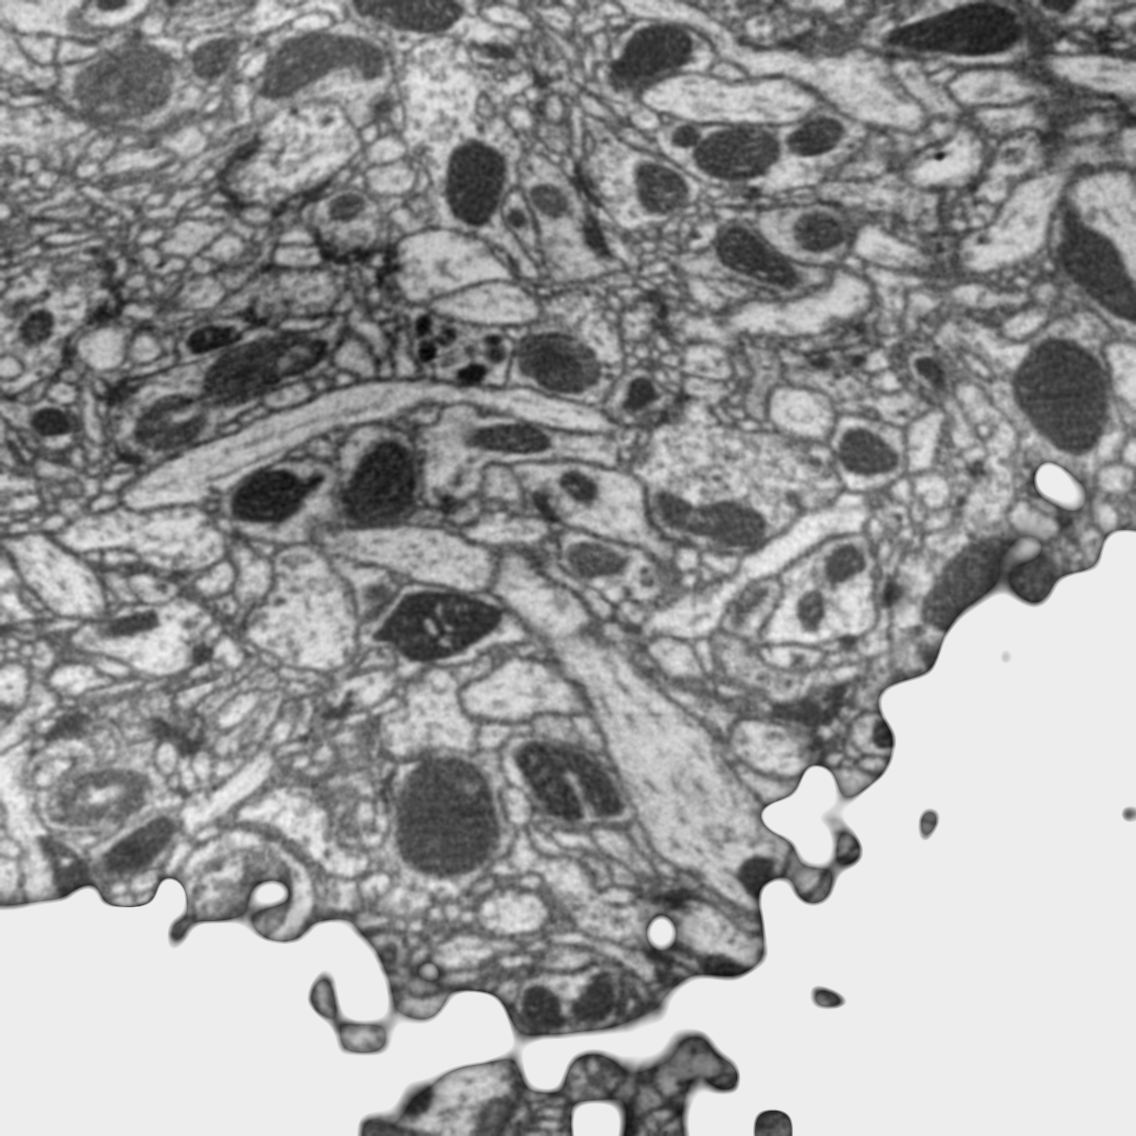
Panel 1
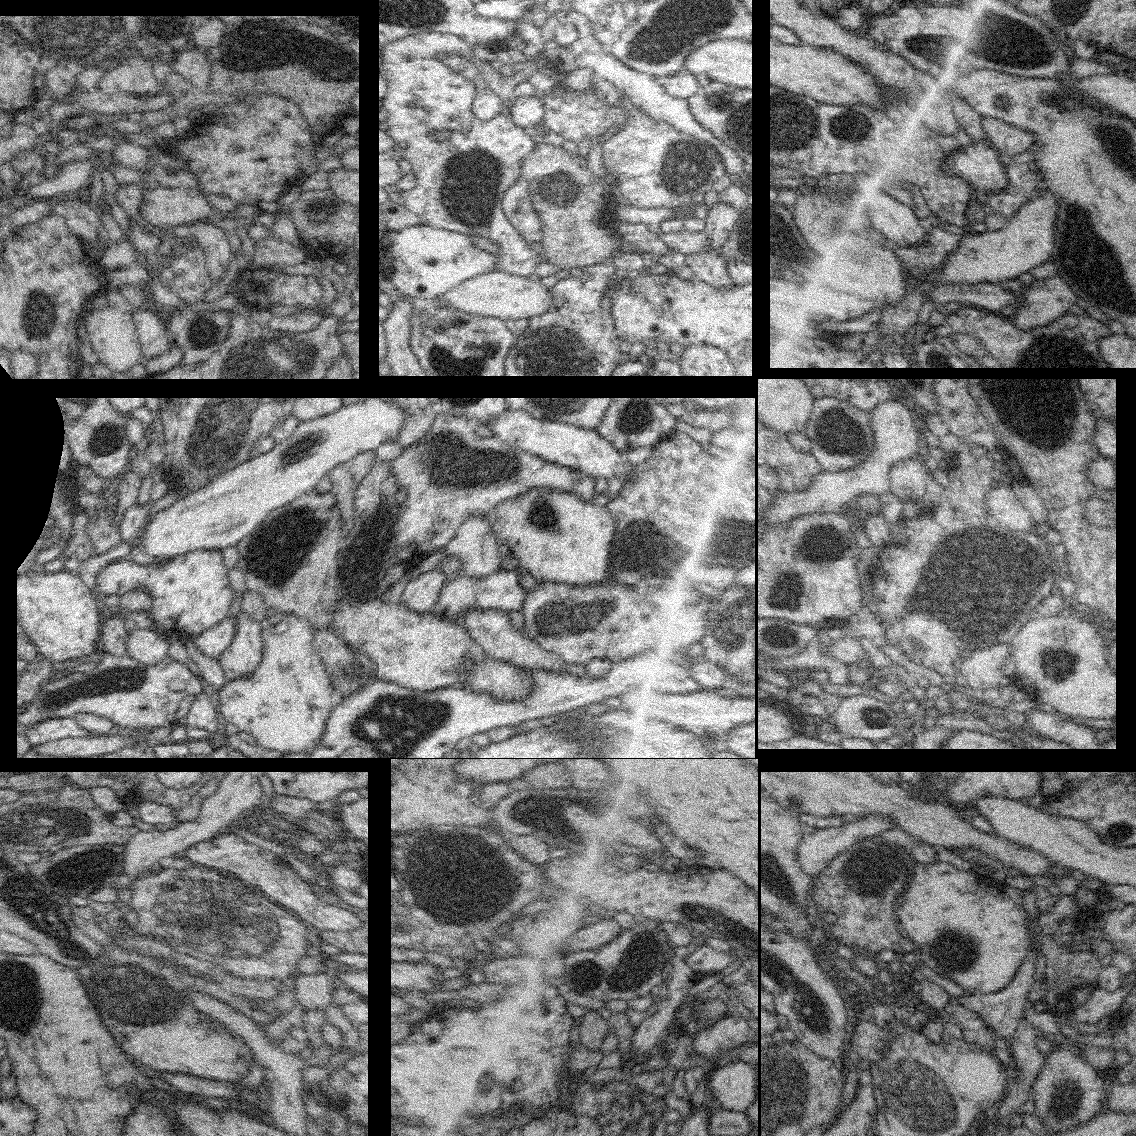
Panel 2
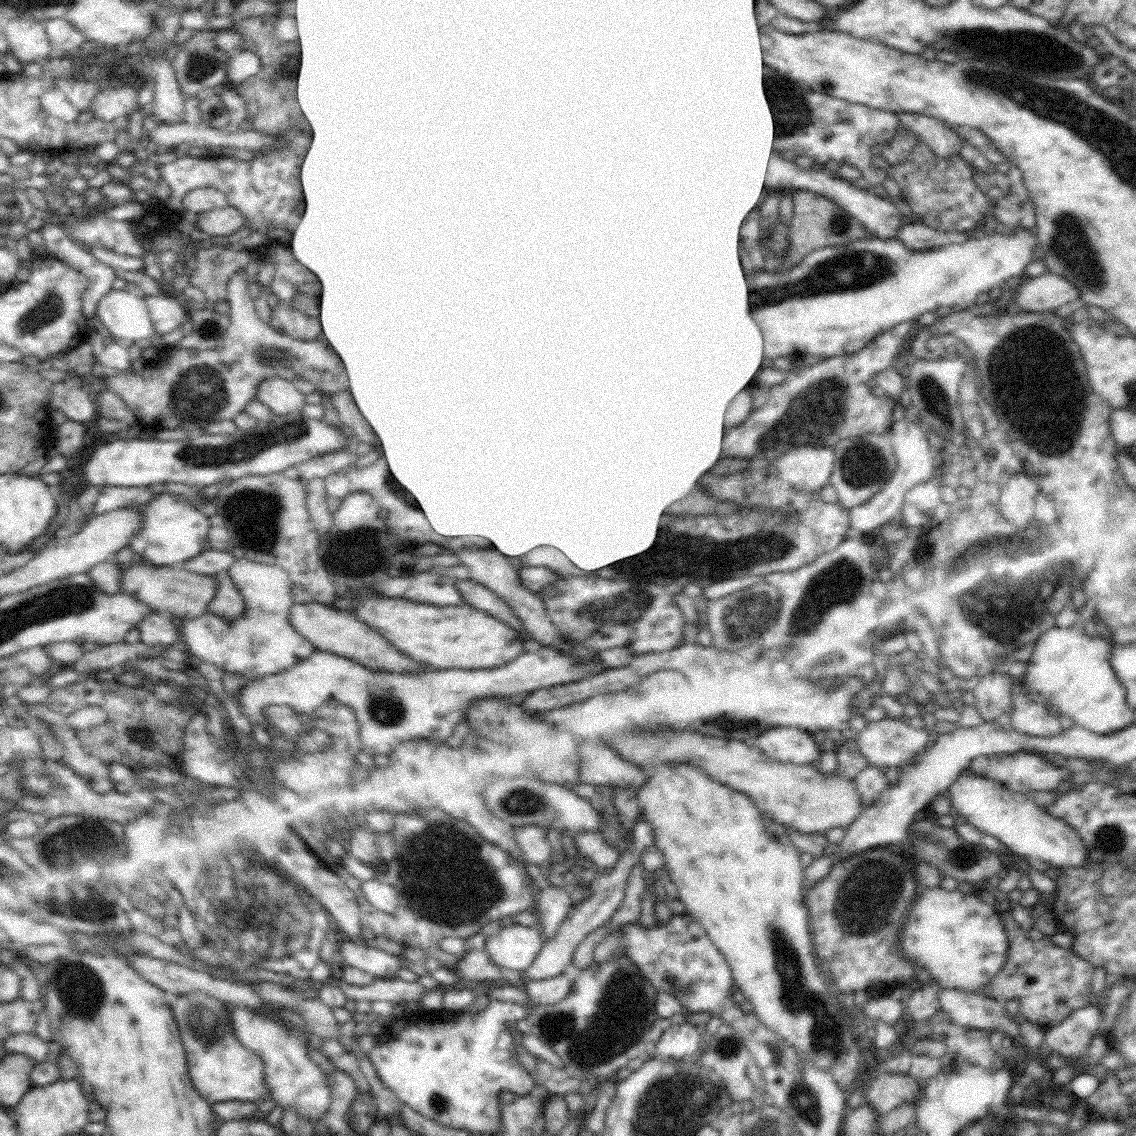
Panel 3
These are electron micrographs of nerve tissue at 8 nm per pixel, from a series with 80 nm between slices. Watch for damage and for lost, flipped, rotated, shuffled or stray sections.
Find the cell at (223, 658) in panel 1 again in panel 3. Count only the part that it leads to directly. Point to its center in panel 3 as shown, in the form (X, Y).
(157, 630)

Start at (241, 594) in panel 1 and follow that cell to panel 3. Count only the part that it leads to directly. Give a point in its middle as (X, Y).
(227, 604)

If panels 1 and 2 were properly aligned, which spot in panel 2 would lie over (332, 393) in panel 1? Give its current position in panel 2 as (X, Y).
(358, 405)

